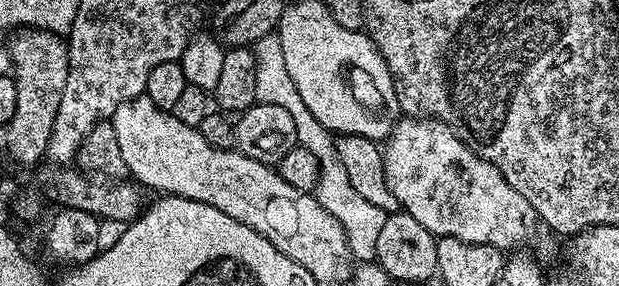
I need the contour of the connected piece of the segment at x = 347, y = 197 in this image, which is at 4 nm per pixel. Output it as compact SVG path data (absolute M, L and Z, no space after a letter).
M271 34L260 38L252 45L252 51L256 58L257 103L284 106L284 110L288 110L288 114L292 114L292 122L296 122L298 144L303 148L307 148L314 155L320 169L316 177L314 197L318 199L320 206L324 206L324 210L328 210L328 214L332 214L334 218L341 222L342 228L346 232L346 241L350 246L351 257L358 262L373 261L376 257L376 238L380 238L380 226L384 226L387 213L382 212L380 206L372 206L372 202L368 202L363 196L356 194L356 190L352 190L352 182L348 182L348 170L344 170L344 162L340 162L338 151L334 145L335 133L329 132L324 125L316 122L316 118L312 118L312 110L308 110L308 106L304 106L304 98L300 98L300 90L296 90L296 82L292 82L292 77L288 75L288 66L284 66L284 46L280 46L278 35Z

